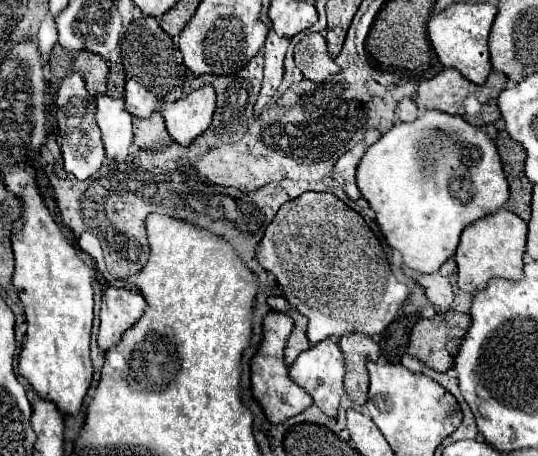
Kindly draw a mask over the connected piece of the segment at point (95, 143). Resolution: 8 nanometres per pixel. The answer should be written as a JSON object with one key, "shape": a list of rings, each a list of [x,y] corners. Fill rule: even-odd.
{"shape":[[[71,74],[61,82],[57,94],[57,120],[59,120],[59,136],[63,138],[61,154],[63,154],[65,170],[73,174],[77,180],[91,178],[101,168],[105,150],[103,150],[99,126],[95,124],[95,98],[87,94],[83,78],[77,74]]]}

